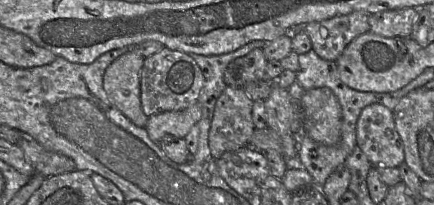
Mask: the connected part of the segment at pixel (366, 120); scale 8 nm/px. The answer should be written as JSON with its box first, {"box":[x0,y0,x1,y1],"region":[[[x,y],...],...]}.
{"box":[357,103,404,168],"region":[[[375,103],[362,110],[357,122],[357,146],[372,167],[399,168],[404,150],[391,109]]]}

